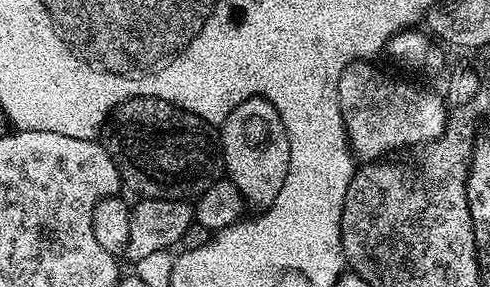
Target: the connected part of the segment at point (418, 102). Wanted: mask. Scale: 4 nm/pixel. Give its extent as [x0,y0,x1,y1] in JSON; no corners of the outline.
[338,61,447,161]

